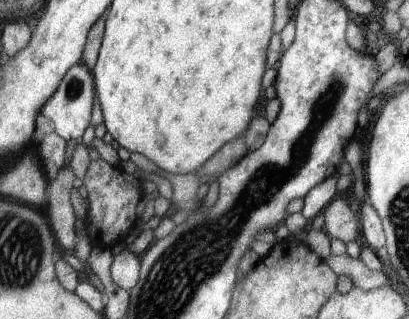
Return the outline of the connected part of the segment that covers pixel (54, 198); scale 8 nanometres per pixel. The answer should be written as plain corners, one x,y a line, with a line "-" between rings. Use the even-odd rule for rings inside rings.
70,165
62,167
56,178
50,181
48,188
49,204
44,207
52,221
52,228
56,231
60,244
66,250
74,249
77,242
74,221
76,215
70,201
75,172

